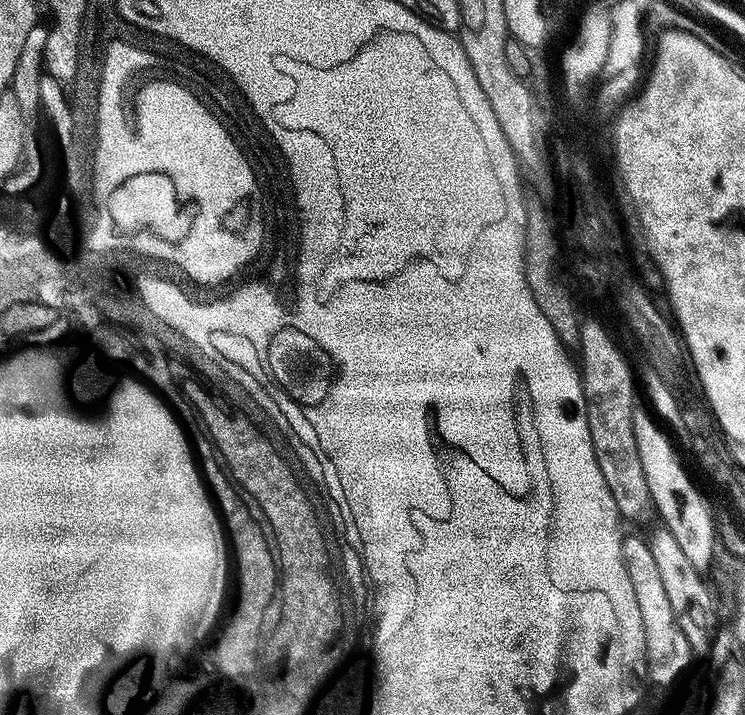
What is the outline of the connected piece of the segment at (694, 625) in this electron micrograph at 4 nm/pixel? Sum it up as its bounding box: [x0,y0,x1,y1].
[649,528,718,658]

